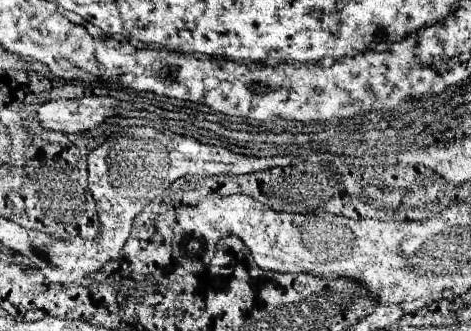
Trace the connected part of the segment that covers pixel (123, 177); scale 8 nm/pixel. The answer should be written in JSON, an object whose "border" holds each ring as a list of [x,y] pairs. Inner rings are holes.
{"border":[[[137,126],[127,134],[115,134],[89,154],[89,190],[98,205],[99,234],[109,236],[107,240],[125,240],[126,243],[135,216],[147,206],[151,197],[159,196],[181,176],[249,174],[257,170],[269,170],[269,158],[249,158],[223,146],[207,146],[195,138],[165,134],[149,126]]]}

